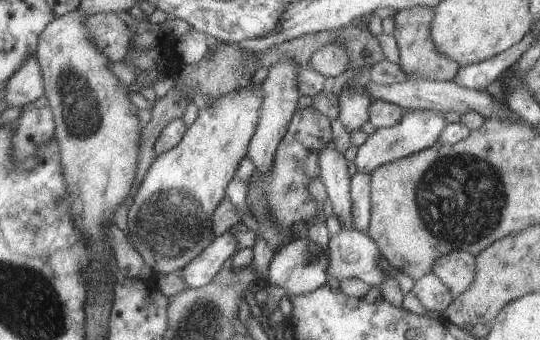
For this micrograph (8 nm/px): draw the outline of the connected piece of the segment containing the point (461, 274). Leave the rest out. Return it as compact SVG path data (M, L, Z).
M457 250L439 257L432 273L437 275L454 296L461 295L475 281L476 255Z

